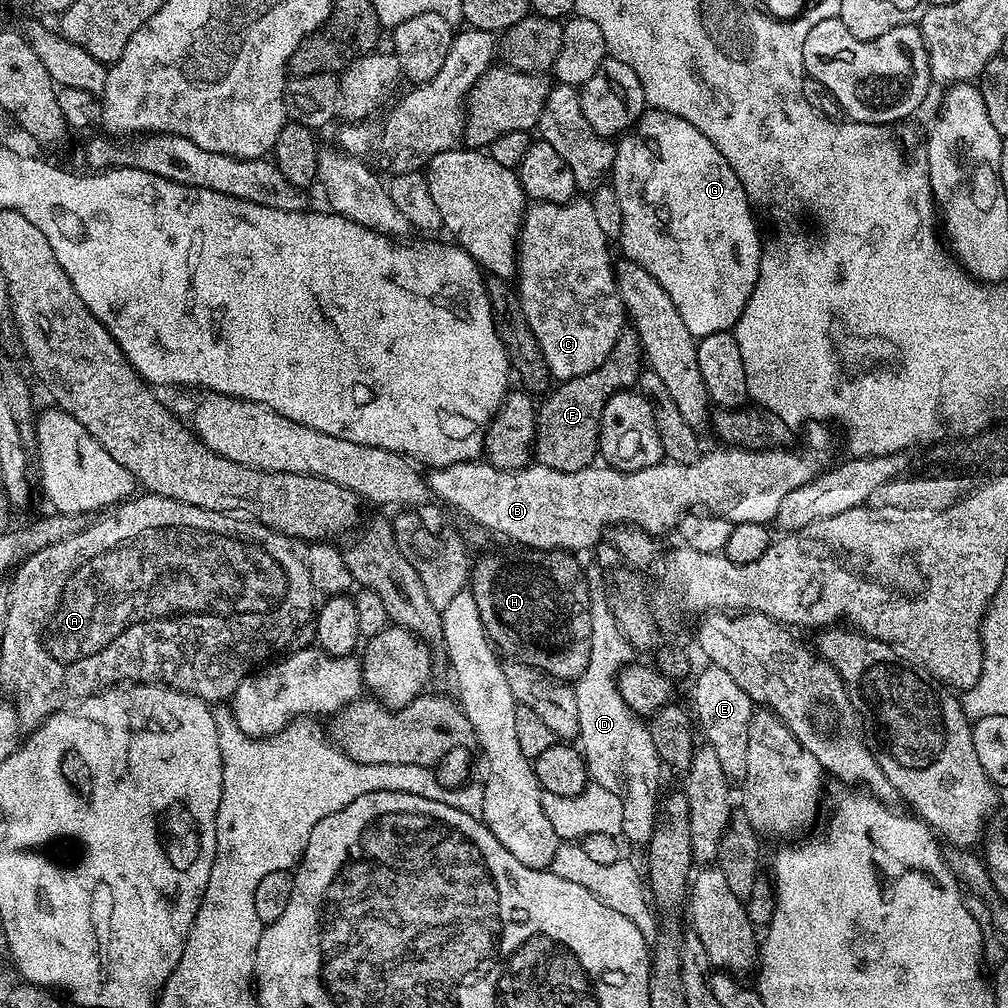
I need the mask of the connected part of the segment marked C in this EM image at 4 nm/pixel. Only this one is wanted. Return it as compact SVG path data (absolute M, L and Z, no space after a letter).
M589 199L565 204L537 201L523 213L517 236L517 296L551 377L557 381L597 369L624 331L626 313L609 247Z

